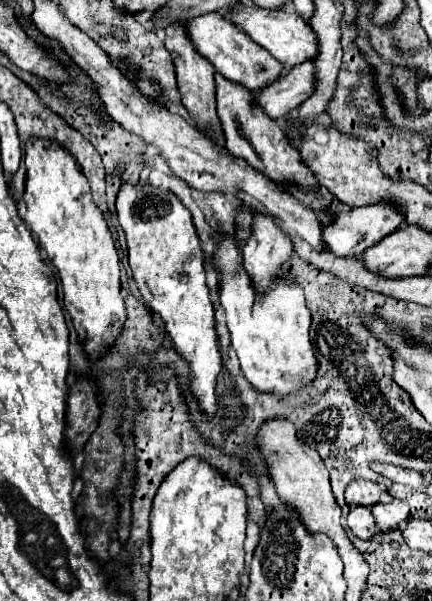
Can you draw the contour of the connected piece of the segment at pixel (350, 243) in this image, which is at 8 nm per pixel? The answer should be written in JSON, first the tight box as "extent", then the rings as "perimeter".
{"extent":[324,202,404,256],"perimeter":[[[376,202],[360,208],[350,208],[346,212],[338,212],[334,222],[328,222],[324,226],[324,242],[328,250],[334,250],[338,256],[352,256],[352,254],[362,254],[364,250],[376,246],[382,238],[388,234],[396,232],[400,224],[404,222],[404,214],[398,210],[396,204],[392,202]]]}

